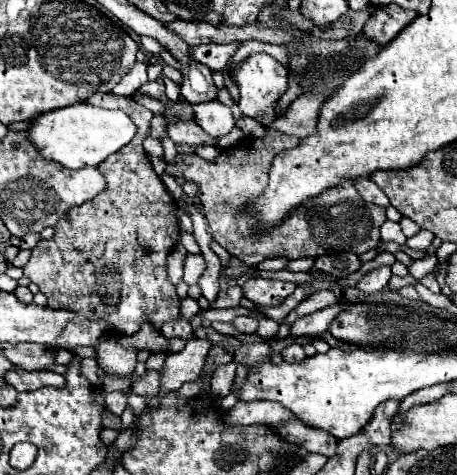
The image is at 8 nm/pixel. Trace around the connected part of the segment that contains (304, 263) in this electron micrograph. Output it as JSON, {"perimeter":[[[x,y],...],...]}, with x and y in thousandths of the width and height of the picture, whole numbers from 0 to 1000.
{"perimeter":[[[687,541],[639,547],[637,552],[628,556],[624,566],[637,573],[672,573],[687,558],[689,547],[691,543]]]}

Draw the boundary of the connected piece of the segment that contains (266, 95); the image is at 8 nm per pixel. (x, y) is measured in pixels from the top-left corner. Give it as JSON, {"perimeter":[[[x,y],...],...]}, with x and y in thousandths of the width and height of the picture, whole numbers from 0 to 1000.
{"perimeter":[[[565,112],[565,116],[547,116],[530,141],[516,149],[516,171],[525,183],[525,213],[521,225],[530,234],[530,242],[560,251],[565,259],[573,259],[578,267],[591,263],[604,246],[621,242],[608,225],[613,204],[626,196],[630,187],[630,154],[621,149],[621,141],[591,120],[586,112]]]}

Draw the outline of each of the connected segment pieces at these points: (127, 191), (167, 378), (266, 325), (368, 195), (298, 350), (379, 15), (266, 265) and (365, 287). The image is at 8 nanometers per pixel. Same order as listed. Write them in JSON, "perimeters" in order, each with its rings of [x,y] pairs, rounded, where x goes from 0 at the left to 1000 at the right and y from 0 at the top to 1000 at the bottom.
{"perimeters":[[[[210,196],[193,217],[228,229],[267,229],[302,267],[302,284],[267,318],[214,347],[232,377],[228,402],[197,427],[144,444],[118,474],[118,499],[88,503],[70,524],[53,579],[88,604],[114,651],[140,646],[188,667],[214,663],[241,676],[267,705],[293,705],[315,676],[350,688],[394,659],[394,629],[363,571],[368,533],[394,503],[385,423],[337,364],[311,309],[333,238],[289,204],[245,196]]],[[[416,714],[398,739],[363,747],[363,760],[350,777],[350,832],[389,823],[411,802],[429,802],[442,785],[460,735],[464,722]]],[[[578,667],[578,672],[569,672],[569,693],[565,693],[565,705],[575,714],[595,714],[595,709],[604,709],[608,705],[608,680],[604,676],[595,676],[595,672],[586,672],[586,667]]],[[[788,373],[775,389],[779,389],[783,411],[788,411],[796,423],[818,427],[818,432],[832,432],[832,436],[849,436],[849,432],[853,432],[853,427],[849,427],[849,415],[845,415],[845,411],[823,394],[823,385],[814,385],[810,377]]],[[[652,722],[621,731],[613,743],[617,743],[621,760],[665,760],[665,756],[670,756],[665,735],[661,735],[661,726],[652,726]]],[[[845,11],[845,15],[827,15],[827,23],[805,40],[805,48],[796,53],[796,69],[801,78],[818,82],[832,95],[853,91],[893,48],[906,44],[915,27],[910,23],[893,23],[880,19],[871,11]]],[[[600,541],[600,545],[582,545],[582,549],[565,554],[565,558],[560,558],[560,566],[569,566],[569,571],[613,571],[613,566],[621,566],[621,558],[626,558],[626,554],[630,554],[630,545]]],[[[827,562],[818,571],[810,571],[805,579],[792,583],[792,592],[783,596],[783,608],[792,617],[823,617],[823,613],[836,613],[849,592],[853,592],[853,562]]]]}

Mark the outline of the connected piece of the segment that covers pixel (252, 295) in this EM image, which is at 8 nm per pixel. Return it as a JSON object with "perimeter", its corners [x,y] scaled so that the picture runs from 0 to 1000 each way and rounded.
{"perimeter":[[[556,583],[534,596],[530,613],[534,613],[534,625],[543,625],[556,642],[586,646],[586,642],[613,642],[621,634],[621,625],[635,621],[639,596]]]}

